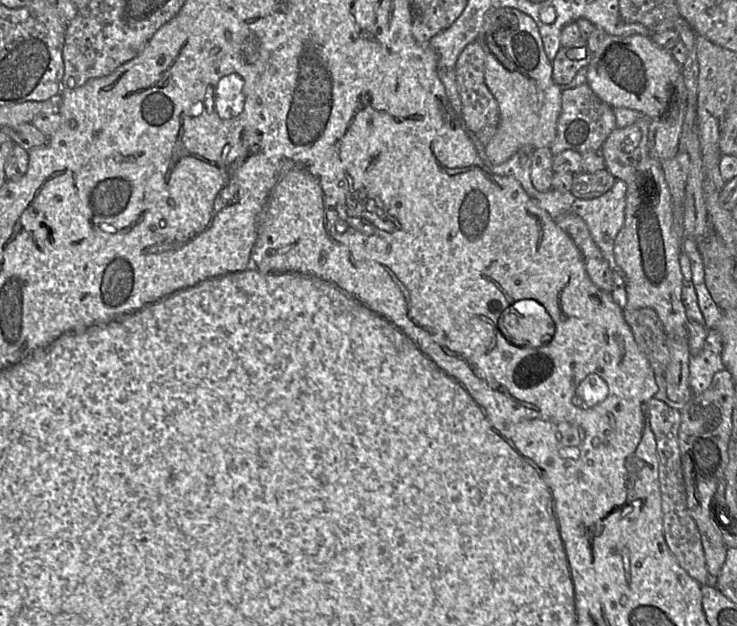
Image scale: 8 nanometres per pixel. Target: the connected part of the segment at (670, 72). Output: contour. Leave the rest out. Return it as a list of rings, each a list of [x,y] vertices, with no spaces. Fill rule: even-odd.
[[[606,34],[587,70],[586,82],[601,100],[614,109],[630,108],[656,119],[670,106],[681,65],[669,50],[657,45],[649,36]]]

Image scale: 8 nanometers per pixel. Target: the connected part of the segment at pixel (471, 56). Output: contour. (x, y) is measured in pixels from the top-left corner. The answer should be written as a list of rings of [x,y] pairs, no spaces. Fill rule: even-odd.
[[[480,40],[468,44],[455,65],[455,80],[461,101],[461,114],[466,127],[485,147],[493,138],[499,124],[499,107],[485,84],[485,51]]]

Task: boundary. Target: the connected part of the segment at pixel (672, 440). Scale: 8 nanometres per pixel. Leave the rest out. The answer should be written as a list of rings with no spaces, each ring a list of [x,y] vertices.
[[[655,398],[650,399],[648,402],[648,413],[650,426],[655,435],[659,461],[658,472],[665,541],[678,564],[693,579],[698,581],[701,585],[708,584],[708,586],[714,586],[715,578],[708,573],[700,532],[687,508],[687,496],[678,438],[681,413],[679,410]]]

